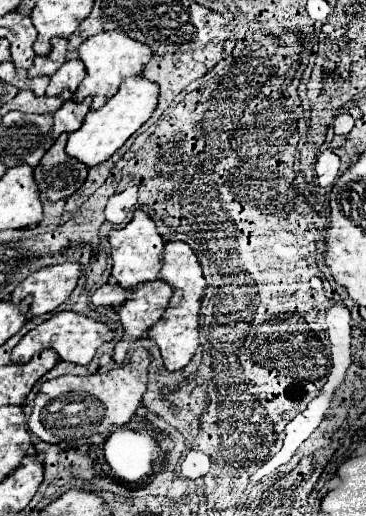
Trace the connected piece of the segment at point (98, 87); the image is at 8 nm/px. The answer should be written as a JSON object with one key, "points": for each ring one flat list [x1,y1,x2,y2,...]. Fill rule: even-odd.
{"points":[[116,30,116,32,100,32,90,36,80,46,80,60,86,66,86,78,80,82,74,100,84,100,86,96,92,96,94,100,98,100,98,104,94,102,92,108,100,108,108,98,112,98,118,92,118,86,126,76,142,74,150,58,152,58,152,50,146,44,132,40,126,32]]}

